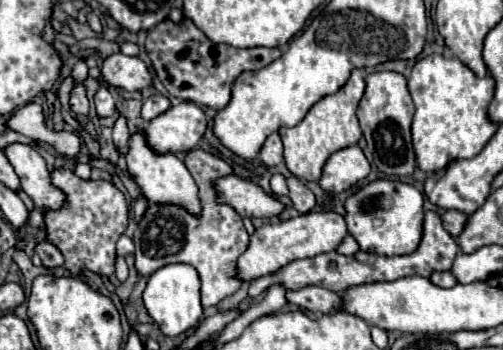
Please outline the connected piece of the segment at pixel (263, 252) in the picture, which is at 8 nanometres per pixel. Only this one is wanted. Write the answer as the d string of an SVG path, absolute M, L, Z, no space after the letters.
M310 212L310 214L292 218L286 222L264 224L264 226L256 228L256 232L250 236L248 248L236 260L236 276L242 282L250 282L254 278L274 274L276 270L290 264L292 260L310 258L310 256L316 256L322 252L336 250L336 246L342 242L342 238L346 234L348 234L346 224L344 224L342 216L336 212L316 212L316 214Z

